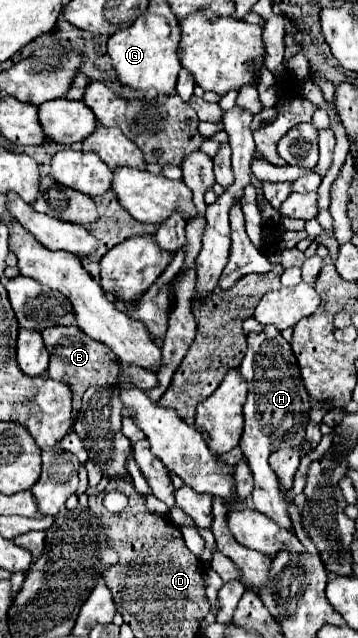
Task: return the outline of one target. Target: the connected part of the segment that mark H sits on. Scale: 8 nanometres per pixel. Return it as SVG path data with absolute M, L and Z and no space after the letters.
M267 325L259 333L253 331L247 335L247 345L249 345L247 353L239 365L239 373L249 387L247 401L243 405L245 429L239 447L243 449L245 459L255 477L255 489L253 489L255 509L271 517L279 527L291 529L287 505L279 491L277 475L275 471L271 471L267 457L279 447L297 445L299 441L303 441L305 427L309 423L309 409L311 409L309 395L307 389L303 387L303 379L299 375L299 365L291 351L291 345L289 341L283 339L279 329Z

